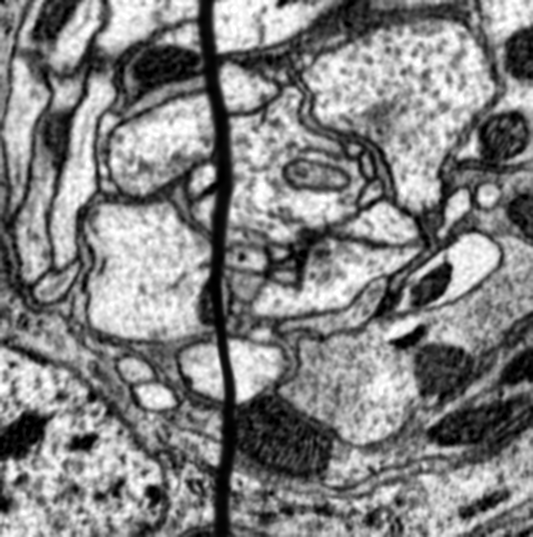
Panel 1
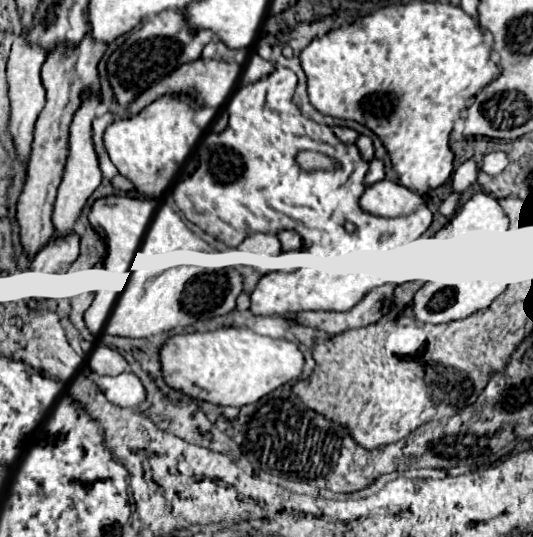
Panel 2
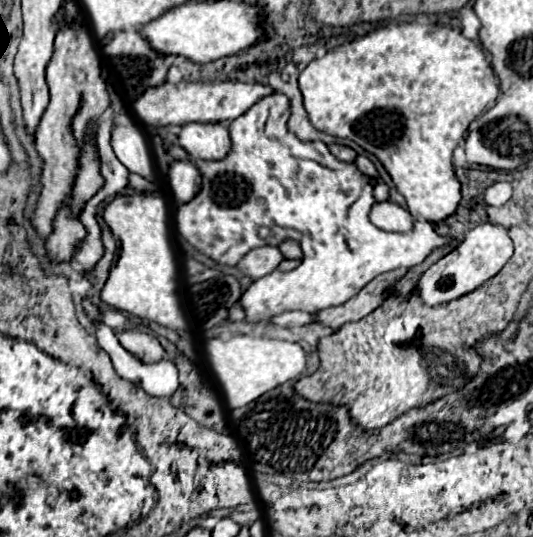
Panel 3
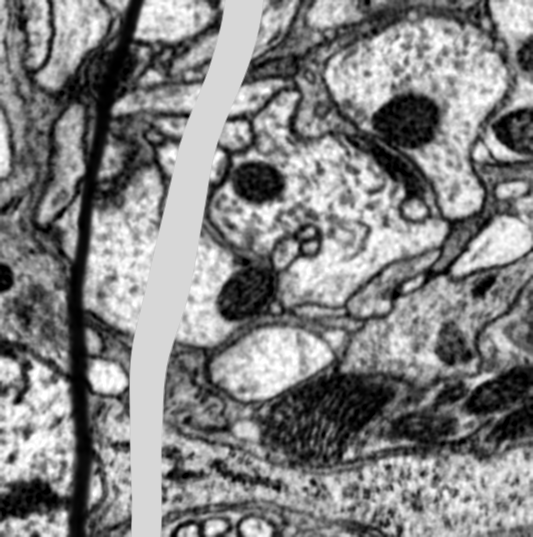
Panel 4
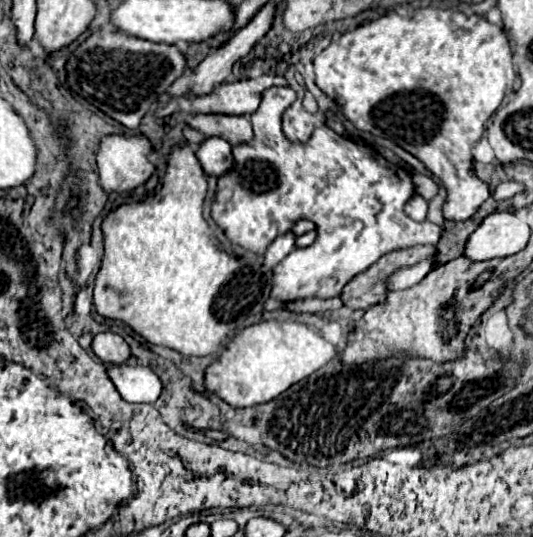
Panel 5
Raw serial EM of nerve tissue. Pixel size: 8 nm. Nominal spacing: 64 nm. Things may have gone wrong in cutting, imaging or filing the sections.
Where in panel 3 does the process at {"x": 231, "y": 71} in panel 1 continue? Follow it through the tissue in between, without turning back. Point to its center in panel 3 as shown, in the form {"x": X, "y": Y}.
{"x": 180, "y": 102}

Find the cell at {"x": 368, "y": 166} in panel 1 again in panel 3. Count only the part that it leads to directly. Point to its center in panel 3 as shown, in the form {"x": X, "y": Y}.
{"x": 362, "y": 163}

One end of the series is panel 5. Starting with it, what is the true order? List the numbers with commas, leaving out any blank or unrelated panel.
5, 4, 3, 2, 1

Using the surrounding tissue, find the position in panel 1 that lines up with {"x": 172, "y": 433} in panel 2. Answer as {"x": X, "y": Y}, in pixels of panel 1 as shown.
{"x": 203, "y": 432}

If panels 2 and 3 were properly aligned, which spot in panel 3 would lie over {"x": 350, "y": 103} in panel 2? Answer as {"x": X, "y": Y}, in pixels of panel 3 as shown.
{"x": 348, "y": 124}

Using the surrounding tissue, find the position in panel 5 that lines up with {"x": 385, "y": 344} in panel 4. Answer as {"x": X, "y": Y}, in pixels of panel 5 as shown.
{"x": 379, "y": 339}

